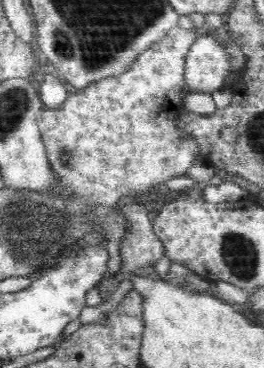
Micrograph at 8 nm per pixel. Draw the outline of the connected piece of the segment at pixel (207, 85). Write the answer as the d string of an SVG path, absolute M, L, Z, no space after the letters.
M201 32L186 54L185 82L189 91L211 94L214 91L225 89L224 81L230 75L229 57L225 47L221 47L214 34Z

